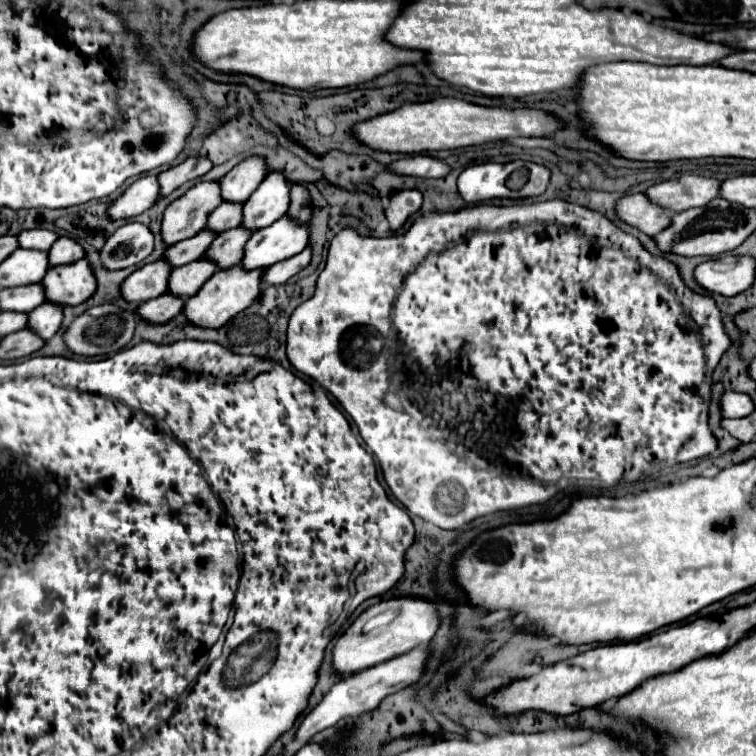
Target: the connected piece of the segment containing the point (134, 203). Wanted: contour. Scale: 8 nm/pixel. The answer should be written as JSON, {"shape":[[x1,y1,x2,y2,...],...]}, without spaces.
{"shape":[[145,176,135,180,109,208,109,220,133,218,145,210,149,210,159,200,159,184,157,176]]}

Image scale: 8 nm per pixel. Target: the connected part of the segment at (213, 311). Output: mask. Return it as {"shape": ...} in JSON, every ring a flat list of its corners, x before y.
{"shape":[[241,266,231,268,229,272,215,272,201,290,185,300,183,314,193,326,199,328,221,328,225,326,231,318,235,318,239,312,243,312,247,306,251,306,257,296,261,294,261,272,245,272]]}

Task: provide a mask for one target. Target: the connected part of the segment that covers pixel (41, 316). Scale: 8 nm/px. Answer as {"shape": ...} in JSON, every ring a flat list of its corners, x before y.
{"shape":[[41,304,33,312,29,312,27,318,27,328,47,342,61,326,63,308,57,308,57,304]]}

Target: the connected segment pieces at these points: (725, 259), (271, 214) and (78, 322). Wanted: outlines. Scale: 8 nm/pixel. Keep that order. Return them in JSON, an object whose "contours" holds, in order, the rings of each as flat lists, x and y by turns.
{"contours":[[[721,256,699,264,693,272,695,282,711,294,735,296,749,288,755,278,755,260,749,256]],[[271,172,251,198,243,204,241,226,249,232,267,228,281,216,285,216,289,206,289,186,281,172]],[[101,304,85,310,81,316,77,316,71,326,65,330,63,340,65,346,79,356,97,356,97,354,115,354,121,348,125,348,135,332,137,318,129,310,119,310,113,304]]]}

